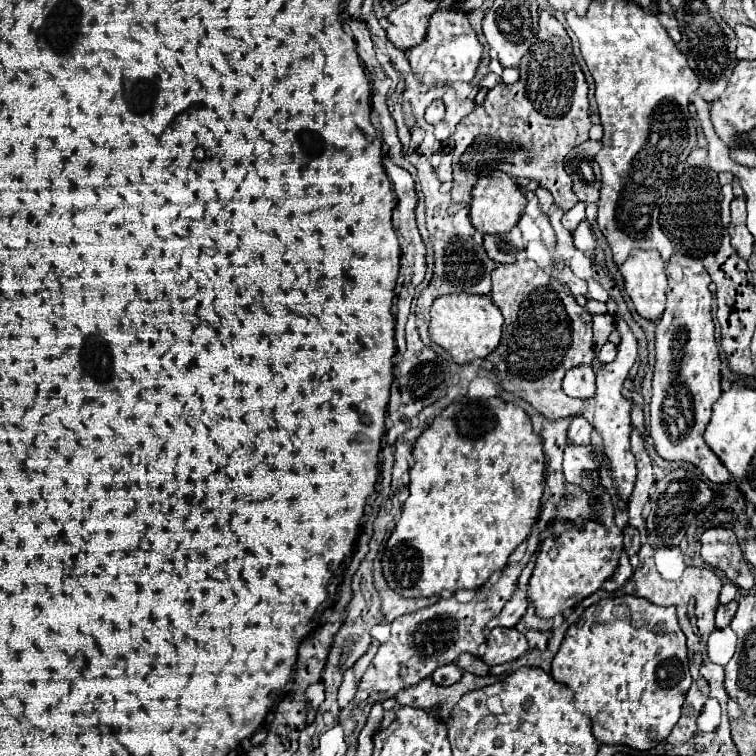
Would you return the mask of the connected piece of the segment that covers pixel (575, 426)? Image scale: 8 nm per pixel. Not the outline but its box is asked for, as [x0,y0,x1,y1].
[569,416,593,446]

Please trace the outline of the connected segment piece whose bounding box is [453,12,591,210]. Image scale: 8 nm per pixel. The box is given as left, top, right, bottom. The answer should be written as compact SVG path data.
M541 12L539 38L523 56L519 74L519 82L489 90L485 102L457 124L453 134L453 178L457 178L457 186L471 184L473 188L481 176L503 170L513 178L537 180L553 194L555 206L571 210L579 200L571 190L563 156L589 140L589 100L587 82L573 56L571 40L551 12Z

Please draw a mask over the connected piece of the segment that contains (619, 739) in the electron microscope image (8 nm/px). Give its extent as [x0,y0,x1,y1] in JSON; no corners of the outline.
[551,596,691,750]

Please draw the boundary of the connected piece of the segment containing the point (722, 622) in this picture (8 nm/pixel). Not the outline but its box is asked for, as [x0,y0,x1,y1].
[717,600,737,628]

